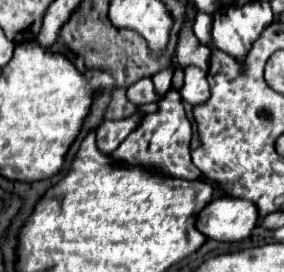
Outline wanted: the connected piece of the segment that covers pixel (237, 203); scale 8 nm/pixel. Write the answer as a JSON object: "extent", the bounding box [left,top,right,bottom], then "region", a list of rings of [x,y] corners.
{"extent":[197,198,261,242],"region":[[[215,198],[197,218],[197,228],[211,240],[241,242],[261,222],[253,202],[241,198]]]}

